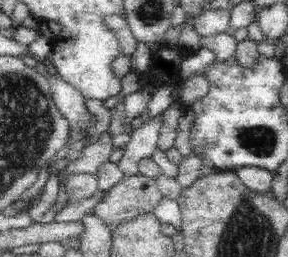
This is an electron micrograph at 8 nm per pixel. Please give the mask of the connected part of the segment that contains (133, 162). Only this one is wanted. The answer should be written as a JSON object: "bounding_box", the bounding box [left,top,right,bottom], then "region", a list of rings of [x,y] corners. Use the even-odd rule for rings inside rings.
{"bounding_box":[117,118,162,177],"region":[[[159,118],[149,120],[134,131],[129,131],[130,138],[125,146],[122,158],[117,163],[125,177],[139,173],[138,162],[141,158],[151,157],[156,152],[162,121]]]}

